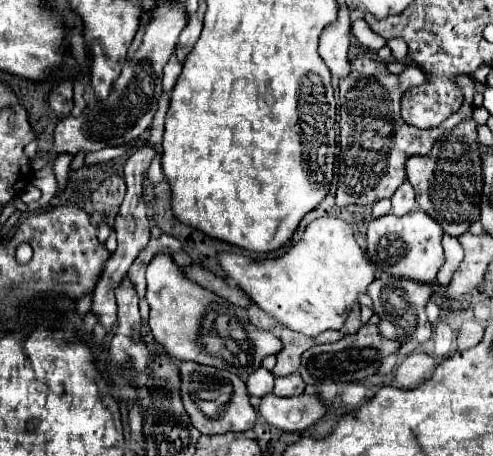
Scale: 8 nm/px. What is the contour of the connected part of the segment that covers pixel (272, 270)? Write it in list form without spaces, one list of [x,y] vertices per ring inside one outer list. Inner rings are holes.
[[[320,217],[310,223],[302,239],[278,259],[254,261],[244,255],[222,253],[220,263],[228,279],[240,285],[262,311],[308,337],[318,337],[328,329],[342,329],[348,313],[358,305],[358,297],[374,281],[374,263],[358,247],[352,227],[336,217]]]

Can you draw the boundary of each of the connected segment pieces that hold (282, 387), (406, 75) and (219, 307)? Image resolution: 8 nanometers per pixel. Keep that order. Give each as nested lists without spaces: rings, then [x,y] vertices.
[[[290,373],[286,377],[276,377],[276,381],[274,381],[274,395],[278,395],[278,397],[302,395],[304,387],[306,385],[304,385],[300,373]]]
[[[354,57],[352,69],[346,79],[340,79],[340,153],[338,153],[338,193],[336,205],[372,205],[378,199],[392,197],[398,185],[402,185],[404,163],[412,155],[428,153],[434,141],[464,119],[472,117],[474,81],[468,75],[458,77],[458,85],[464,91],[464,105],[458,113],[446,119],[434,129],[418,129],[402,121],[400,97],[412,85],[426,83],[424,73],[408,65],[400,75],[392,75],[384,63],[370,57]]]
[[[170,255],[152,257],[146,271],[146,279],[148,279],[146,301],[150,305],[150,319],[148,319],[150,331],[154,339],[174,359],[212,365],[218,369],[238,373],[242,379],[246,379],[250,373],[260,369],[264,357],[278,355],[282,351],[282,341],[278,341],[274,333],[256,329],[248,321],[246,309],[236,307],[222,297],[214,297],[210,291],[186,279],[182,275],[182,269],[172,261]]]

